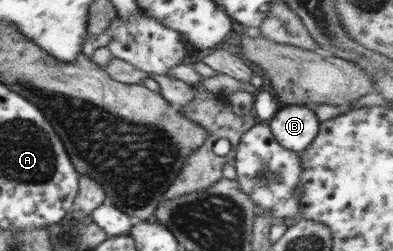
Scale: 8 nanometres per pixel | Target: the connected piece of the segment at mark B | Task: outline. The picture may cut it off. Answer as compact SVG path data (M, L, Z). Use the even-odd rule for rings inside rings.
M281 105L268 126L278 144L300 154L313 144L320 123L311 105Z

